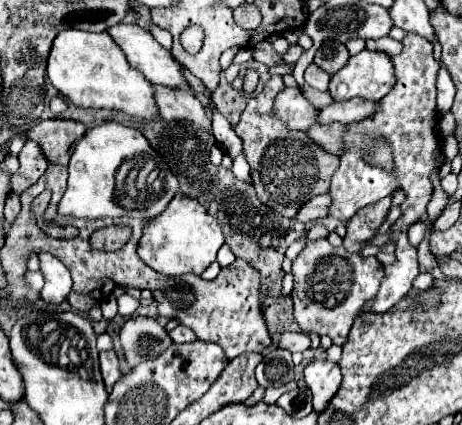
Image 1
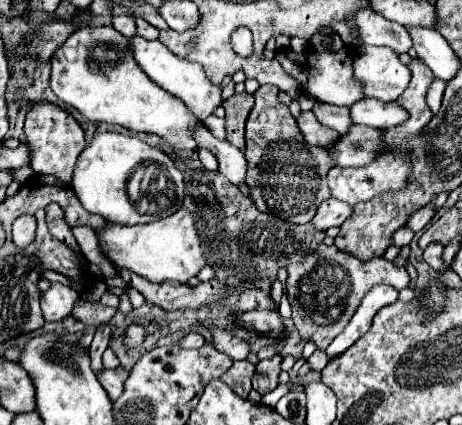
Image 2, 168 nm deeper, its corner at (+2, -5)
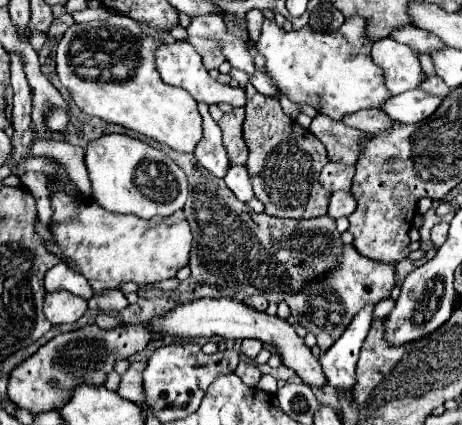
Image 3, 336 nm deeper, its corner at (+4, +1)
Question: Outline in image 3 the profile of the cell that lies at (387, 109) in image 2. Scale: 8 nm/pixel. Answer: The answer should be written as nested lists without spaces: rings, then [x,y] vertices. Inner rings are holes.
[[[408,90],[404,94],[392,96],[388,104],[384,104],[384,112],[402,124],[416,124],[420,120],[426,120],[436,112],[436,108],[442,104],[444,98],[432,96],[424,90]]]

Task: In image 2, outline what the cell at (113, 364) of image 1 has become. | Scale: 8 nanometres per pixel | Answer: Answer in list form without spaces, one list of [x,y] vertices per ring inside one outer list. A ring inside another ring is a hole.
[[[118,366],[114,370],[104,368],[96,376],[98,376],[98,382],[102,384],[102,388],[108,392],[108,396],[112,400],[116,400],[122,394],[122,386],[124,386],[124,380],[128,378],[128,372],[122,366]]]

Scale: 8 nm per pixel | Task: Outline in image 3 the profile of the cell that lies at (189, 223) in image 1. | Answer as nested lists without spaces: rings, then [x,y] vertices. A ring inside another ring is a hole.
[[[48,174],[52,180],[52,240],[46,242],[48,252],[62,258],[66,264],[70,264],[78,274],[82,274],[94,294],[102,294],[106,290],[120,290],[124,282],[136,282],[136,284],[154,284],[160,280],[174,278],[178,268],[188,264],[190,246],[192,246],[192,232],[188,228],[188,222],[184,220],[184,212],[176,212],[166,218],[152,218],[144,220],[138,216],[124,216],[104,210],[98,202],[80,198],[64,188],[64,182],[58,180],[56,174]]]

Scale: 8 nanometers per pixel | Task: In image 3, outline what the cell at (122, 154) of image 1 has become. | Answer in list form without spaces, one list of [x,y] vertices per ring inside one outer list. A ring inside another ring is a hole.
[[[106,134],[86,146],[86,168],[92,180],[94,200],[116,214],[136,214],[140,218],[154,218],[154,216],[170,216],[184,208],[188,196],[188,180],[184,170],[168,158],[164,152],[152,148],[150,144],[132,138],[128,134]]]

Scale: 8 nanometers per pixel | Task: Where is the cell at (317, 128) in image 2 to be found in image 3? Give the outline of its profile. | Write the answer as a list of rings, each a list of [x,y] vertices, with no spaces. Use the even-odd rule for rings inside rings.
[[[316,116],[310,124],[310,132],[324,144],[330,162],[342,162],[354,166],[362,154],[362,142],[370,138],[370,134],[360,132],[356,128],[348,128],[342,122],[328,120],[328,116]]]

